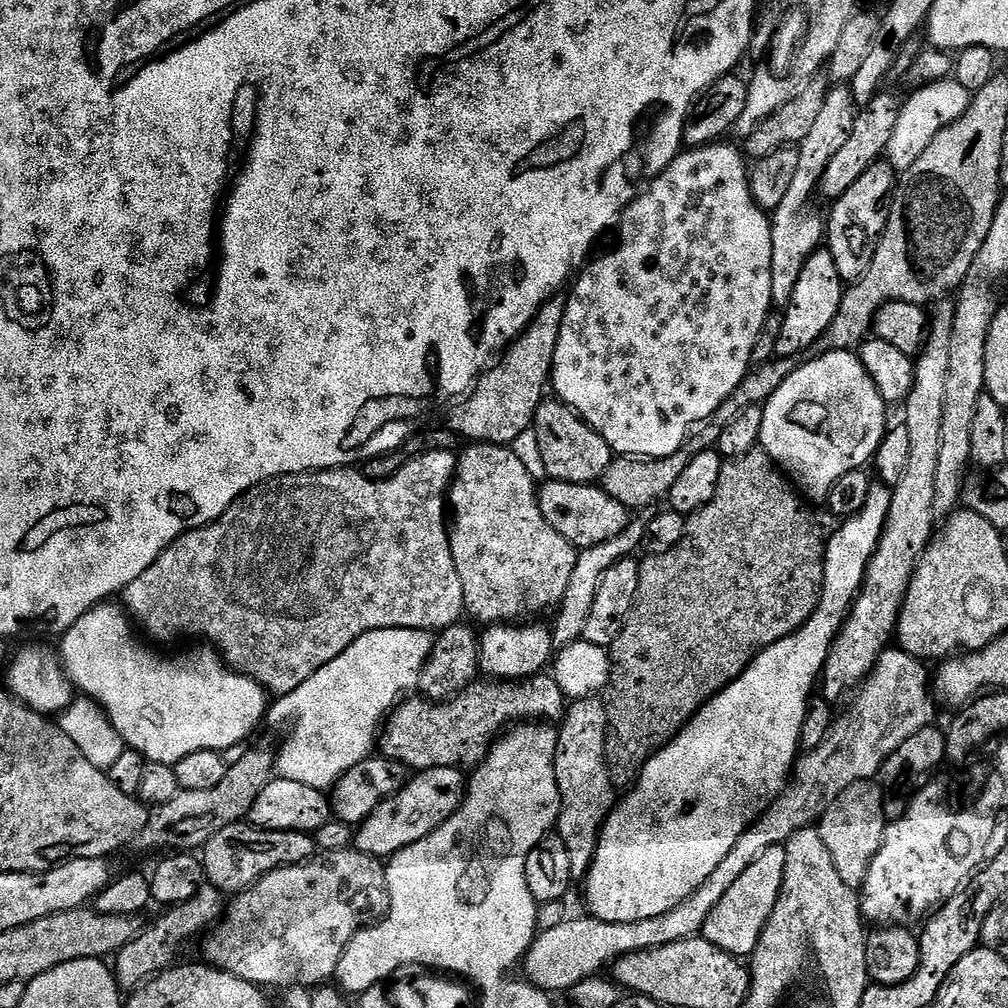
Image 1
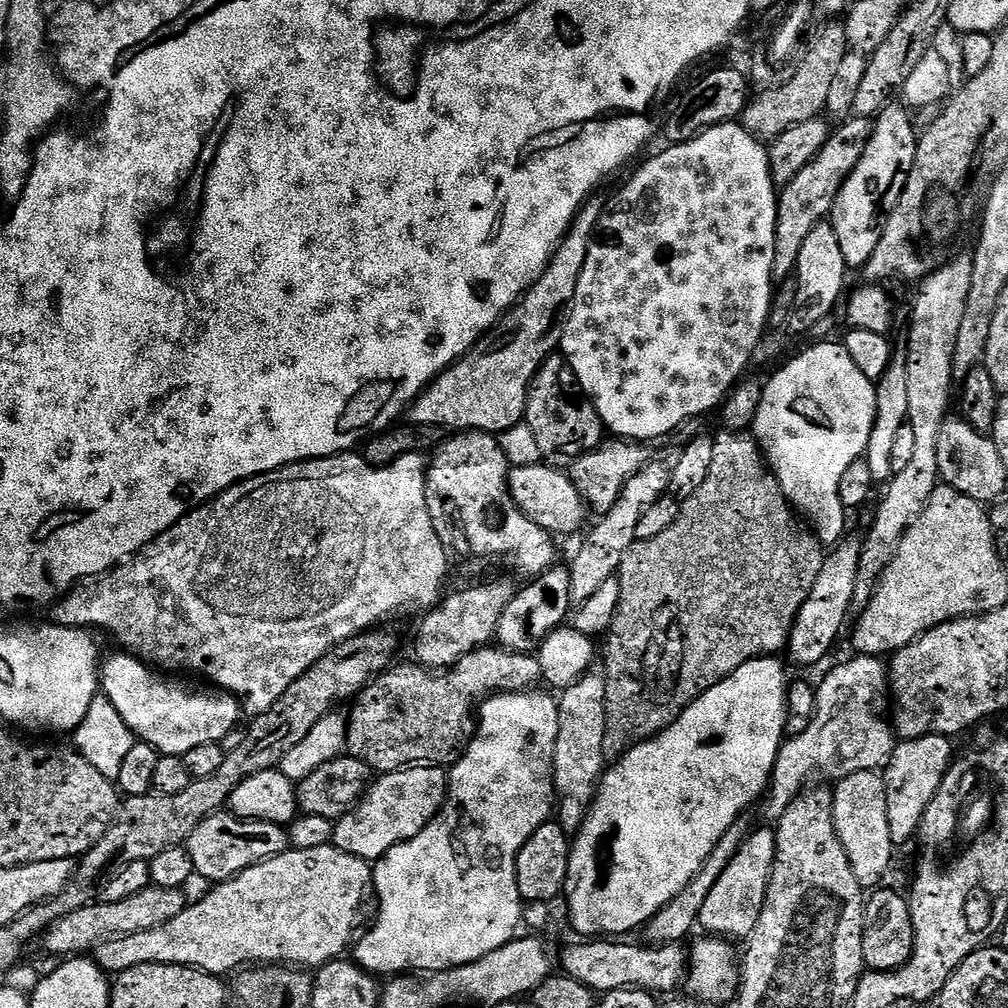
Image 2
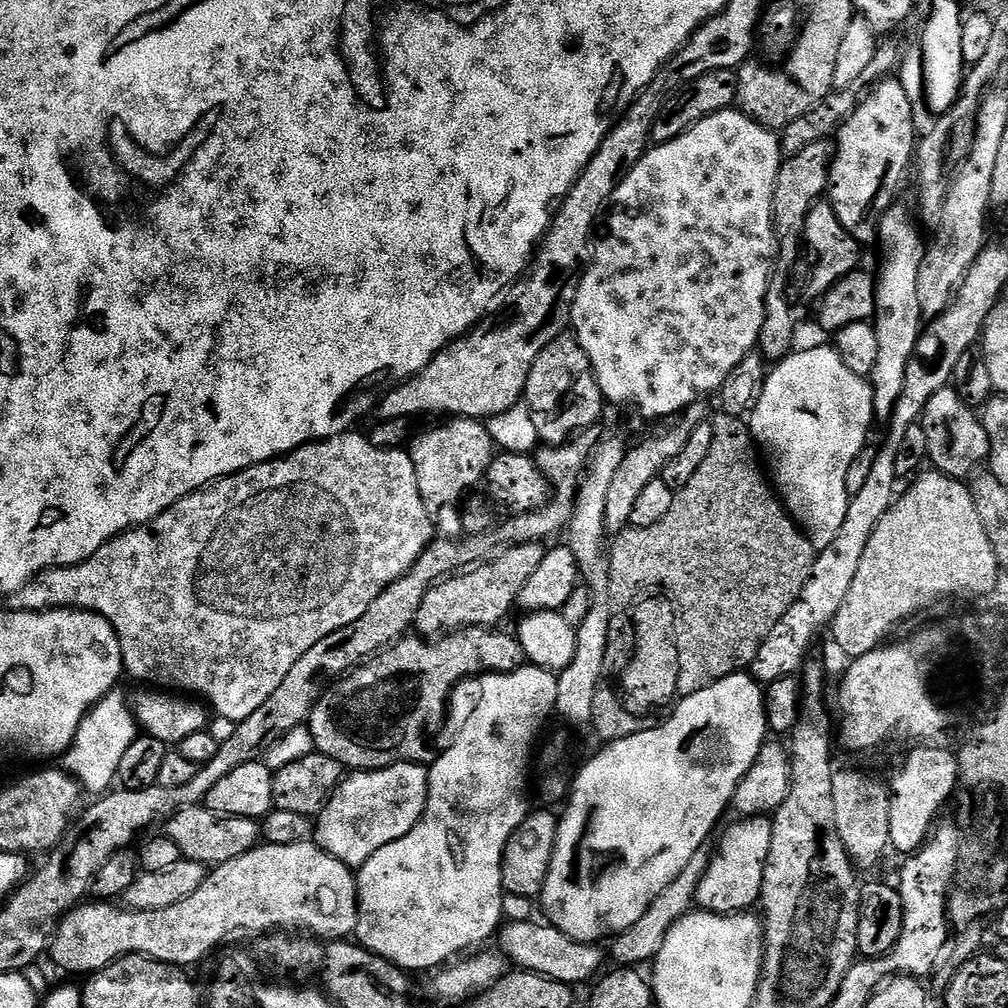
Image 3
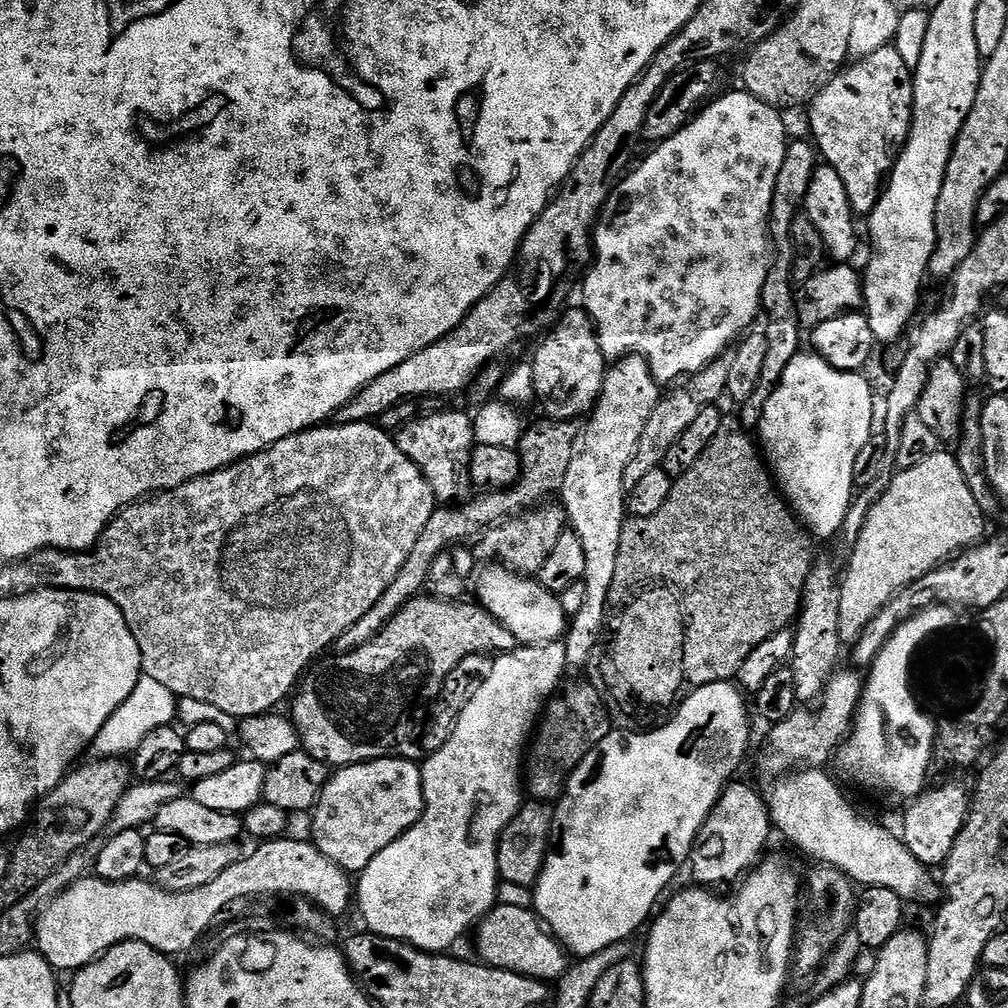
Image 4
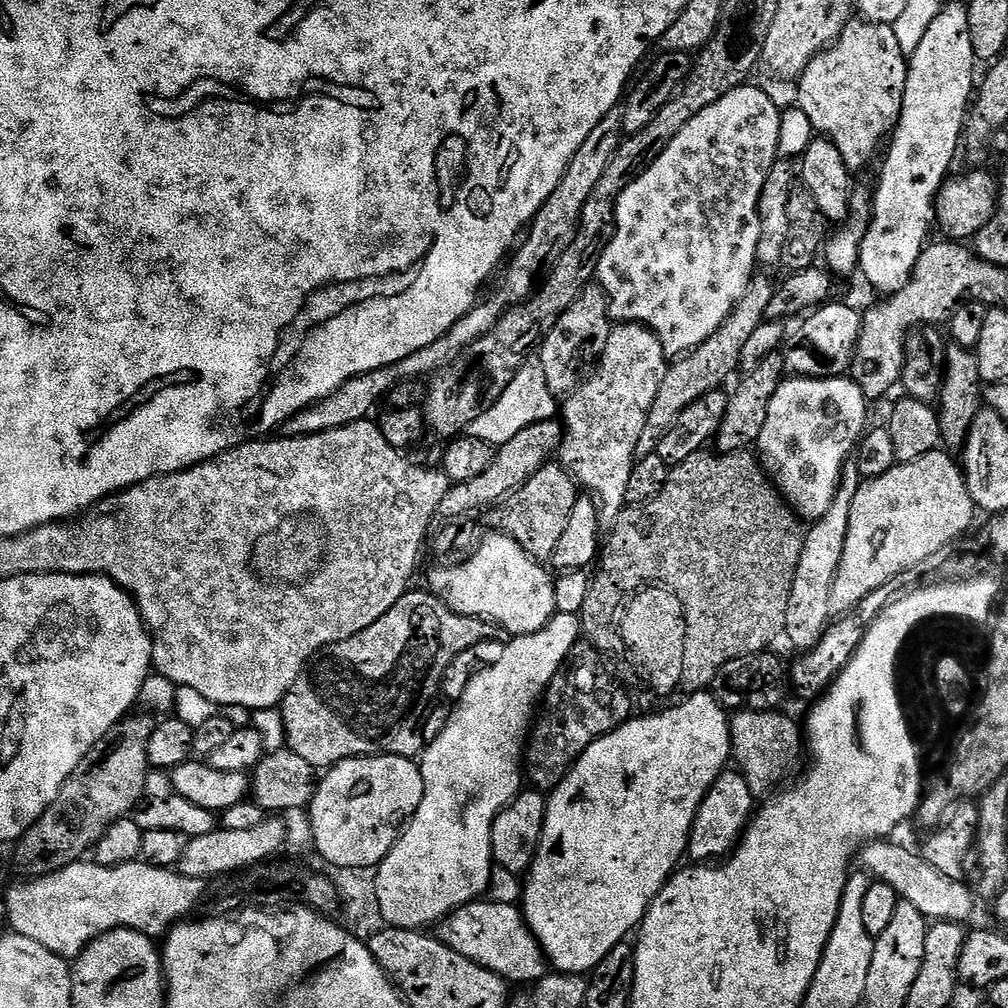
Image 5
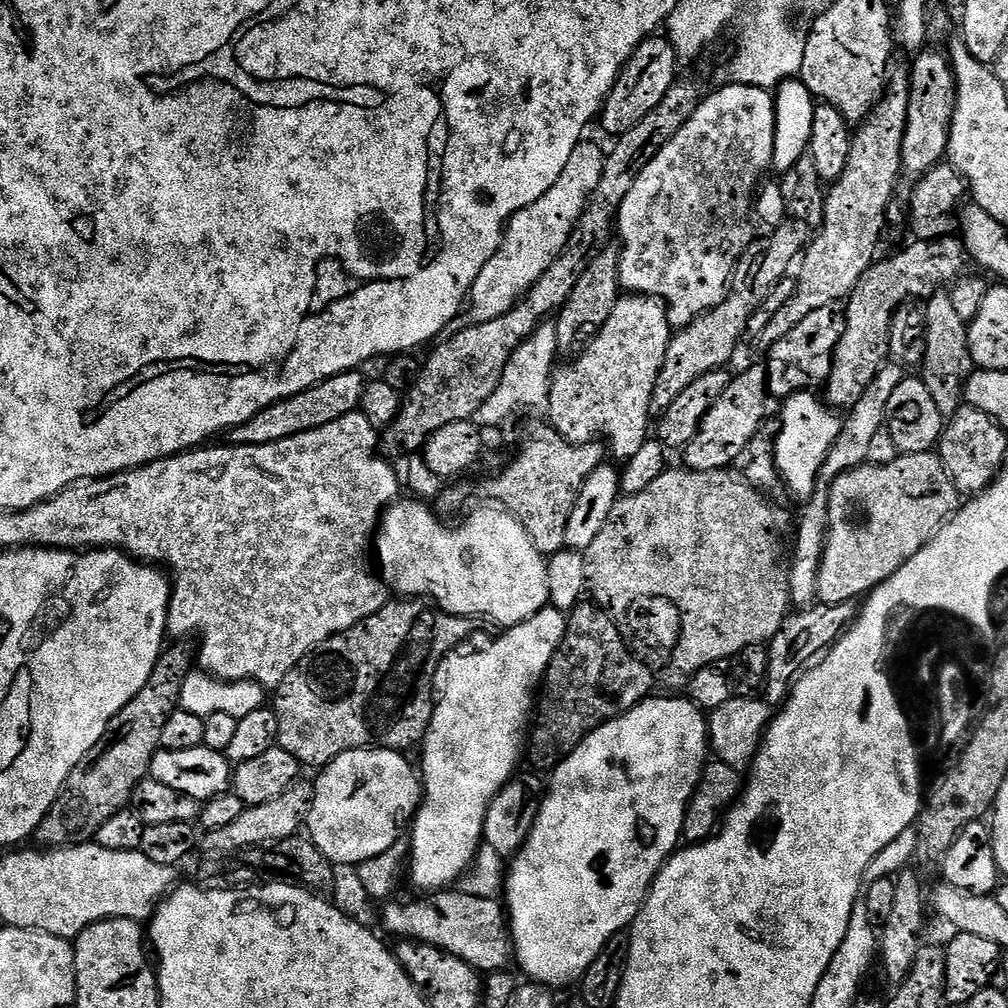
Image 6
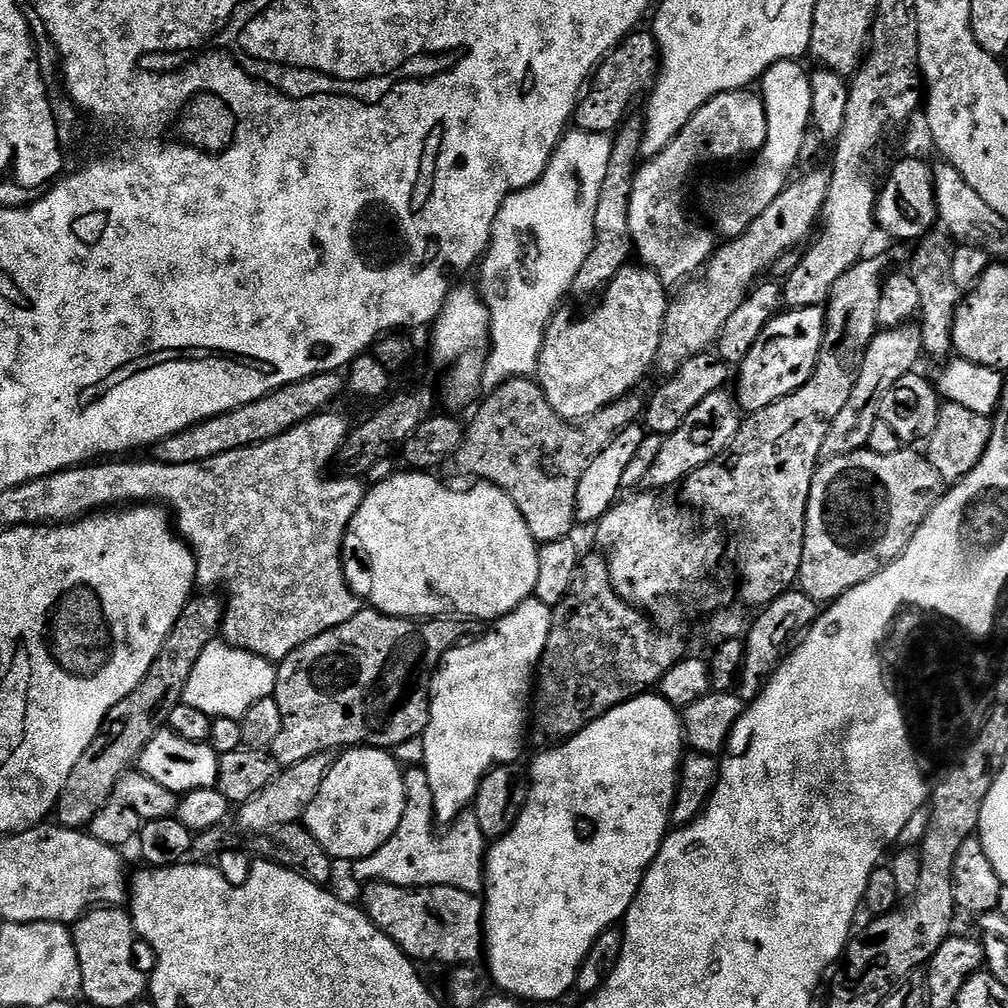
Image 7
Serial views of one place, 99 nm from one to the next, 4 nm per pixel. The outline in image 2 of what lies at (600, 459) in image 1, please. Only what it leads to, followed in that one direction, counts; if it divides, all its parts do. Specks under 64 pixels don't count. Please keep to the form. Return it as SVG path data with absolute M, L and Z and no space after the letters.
M553 354L540 367L528 390L524 420L536 439L536 448L552 466L568 466L573 460L592 452L605 439L606 429L591 400L578 391L576 375L563 355Z

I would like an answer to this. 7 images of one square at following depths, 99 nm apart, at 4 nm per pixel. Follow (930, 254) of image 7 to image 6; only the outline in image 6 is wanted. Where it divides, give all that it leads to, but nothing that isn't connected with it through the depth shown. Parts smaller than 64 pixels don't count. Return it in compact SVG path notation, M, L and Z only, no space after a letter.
M944 290L927 297L923 309L926 314L926 354L922 365L922 379L926 390L930 390L933 395L940 413L945 418L950 418L965 407L964 391L974 371L968 345L969 321L959 316L951 295Z

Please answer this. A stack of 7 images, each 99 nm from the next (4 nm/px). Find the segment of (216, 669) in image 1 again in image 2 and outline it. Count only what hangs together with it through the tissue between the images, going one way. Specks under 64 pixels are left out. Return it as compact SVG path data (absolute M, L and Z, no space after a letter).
M119 654L120 656L112 656L103 661L102 664L102 692L103 695L108 696L110 702L113 703L114 709L122 716L125 726L133 733L136 738L139 738L143 743L154 746L156 751L165 756L179 756L183 757L190 750L194 750L194 746L206 746L207 744L218 744L227 741L227 736L231 734L236 728L236 723L239 722L240 716L242 717L242 709L240 701L230 692L223 690L208 690L212 692L195 692L192 688L187 688L184 684L179 684L179 679L169 678L167 675L161 674L157 669L147 665L142 660L137 660L131 654Z

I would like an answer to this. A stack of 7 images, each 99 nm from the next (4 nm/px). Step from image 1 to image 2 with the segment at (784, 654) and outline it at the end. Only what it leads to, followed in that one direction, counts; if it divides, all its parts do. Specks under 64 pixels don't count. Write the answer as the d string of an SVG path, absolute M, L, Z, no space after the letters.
M757 658L738 666L734 674L730 674L718 686L706 690L695 702L686 709L676 721L668 727L665 732L653 736L651 740L643 740L633 748L629 748L619 760L615 761L605 771L599 788L596 789L596 799L592 807L588 809L588 817L580 831L575 833L570 847L572 853L568 859L568 877L564 883L563 895L568 896L568 916L572 919L572 928L581 932L584 938L620 938L623 932L632 932L643 929L644 925L652 919L662 906L670 903L675 896L683 890L688 883L702 870L706 858L718 846L722 834L730 830L730 826L740 817L749 811L752 803L759 801L765 795L766 789L772 778L772 771L776 765L776 759L780 753L780 745L786 739L784 727L788 717L788 686L790 676L784 673L782 665L776 658Z

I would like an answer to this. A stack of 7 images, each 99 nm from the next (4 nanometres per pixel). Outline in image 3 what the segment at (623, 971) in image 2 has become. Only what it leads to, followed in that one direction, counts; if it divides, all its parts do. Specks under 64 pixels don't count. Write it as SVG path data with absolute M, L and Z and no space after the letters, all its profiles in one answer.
M535 919L526 922L508 922L499 929L499 951L503 952L517 969L537 972L573 986L584 984L588 979L591 981L601 971L599 968L604 964L604 956L596 944L578 942L562 934L562 930L552 927L551 923L536 923Z

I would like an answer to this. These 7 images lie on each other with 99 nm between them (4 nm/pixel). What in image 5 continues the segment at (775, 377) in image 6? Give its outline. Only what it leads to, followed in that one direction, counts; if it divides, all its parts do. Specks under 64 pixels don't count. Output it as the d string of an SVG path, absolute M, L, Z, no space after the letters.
M825 302L815 309L803 321L805 324L800 328L800 341L793 348L783 349L785 373L800 378L840 378L851 369L852 355L856 353L856 343L860 337L862 316L848 304L832 303Z

